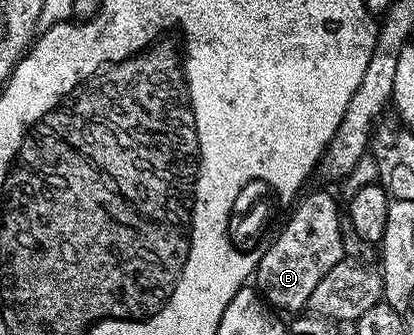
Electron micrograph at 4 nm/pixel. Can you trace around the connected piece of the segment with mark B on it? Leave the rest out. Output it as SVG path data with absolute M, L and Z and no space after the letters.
M307 193L300 198L280 226L263 259L259 259L255 274L257 292L274 310L286 309L289 315L300 314L308 306L311 293L322 282L327 271L341 263L345 257L341 238L343 213L337 210L336 199L329 193Z

